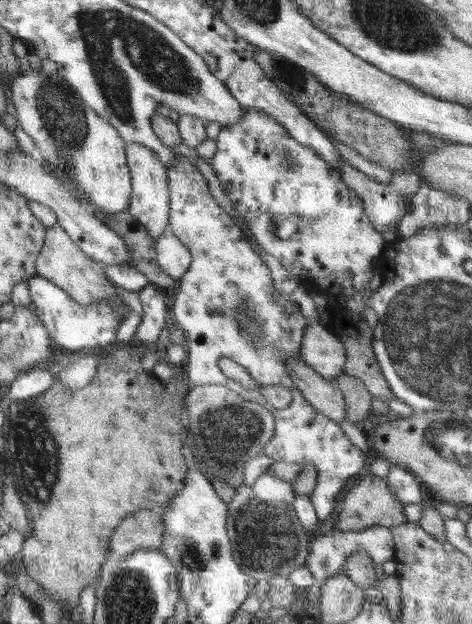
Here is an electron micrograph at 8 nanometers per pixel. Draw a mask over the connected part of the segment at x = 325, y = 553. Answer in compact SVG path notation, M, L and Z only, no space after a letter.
M371 526L365 530L338 532L335 531L329 536L325 533L318 533L310 536L310 551L306 558L306 566L313 574L314 589L318 589L330 576L343 572L343 564L346 558L357 551L365 551L373 562L382 564L392 560L395 554L395 543L390 527Z

